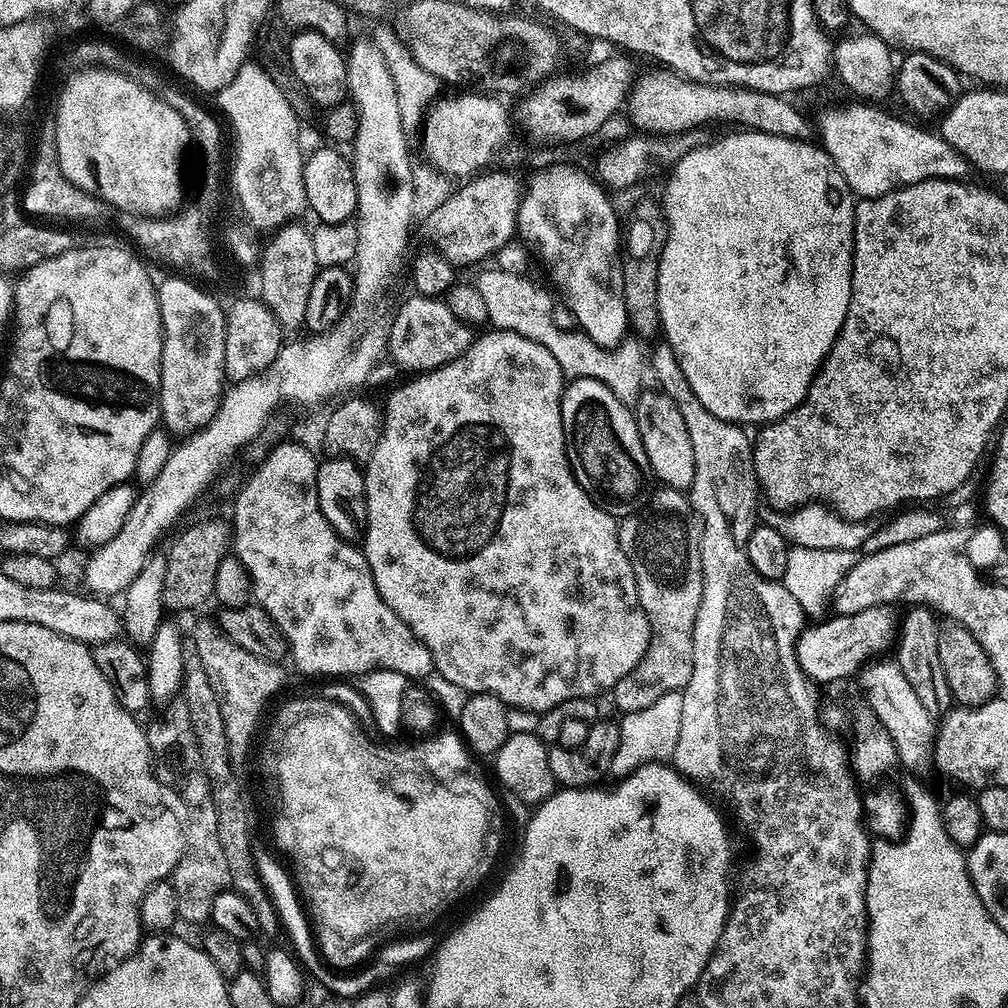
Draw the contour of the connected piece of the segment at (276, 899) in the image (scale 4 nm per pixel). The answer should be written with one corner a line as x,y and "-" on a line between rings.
257,843
255,847
253,847
252,856
256,859
256,872
260,876
260,880
265,888
267,888
268,895
272,898
272,905
276,907
276,914
280,917
283,931
285,933
288,931
288,936
292,939
292,948
296,951
296,954
294,953
295,959
301,962
301,965
307,970
307,973
310,976
312,974
322,985
334,992
335,994
333,995
335,997
343,998
342,996
344,996
346,997
346,1000
352,1000
361,996
361,994
371,990
378,983
383,981
381,980
382,974
376,966
370,966
368,968
363,967
362,969
355,971
353,974
334,973
323,962
323,959
317,950
310,927
309,917
306,915
305,909
302,907
301,897
298,895
297,889
294,887
289,873
288,876
284,873
283,866
280,865
270,853
268,853
268,848
264,844

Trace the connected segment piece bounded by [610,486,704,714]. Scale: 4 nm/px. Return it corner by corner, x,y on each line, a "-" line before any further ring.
664,486
659,490
661,492
648,505
645,503
639,510
625,515
618,524
620,548
634,570
636,593
640,599
640,608
648,620
650,633
644,657
634,666
634,670
630,670
628,676
620,679
610,690
610,697
612,696
613,702
624,714
650,706
668,691
681,691
687,688
694,666
694,622
698,618
698,606
702,602
704,579
700,569
700,549
688,545
688,532
684,529
688,516
690,520
693,515
692,505
689,504
687,495
679,488

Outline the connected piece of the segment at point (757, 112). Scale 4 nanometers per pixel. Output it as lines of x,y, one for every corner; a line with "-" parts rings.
663,70
664,72
648,72
632,88
632,93
627,93
626,108
628,104
628,116
632,119
632,124
644,134
655,134
660,138
672,138
677,134
699,129
699,124
712,124
715,120
733,120
733,125
747,126
752,130
769,132
772,136
779,136
785,132
787,135
796,138
807,130
808,124
804,121
804,116
800,112
795,112
787,104
785,97
780,94
770,92
759,92
753,88
743,86
725,86
720,84
699,84
696,80
687,80
686,77
680,76
679,71

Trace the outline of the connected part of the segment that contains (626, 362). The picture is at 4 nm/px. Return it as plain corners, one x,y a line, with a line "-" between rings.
537,293
531,296
488,296
486,310
492,308
488,315
488,324
501,332
517,332
550,350
558,358
558,366
565,377
577,380
597,380
609,388
623,404
632,406
640,397
646,372
646,356
640,353
641,341
628,338
615,348
604,348
595,344
589,336
579,330
560,328
554,322
551,311
539,304

